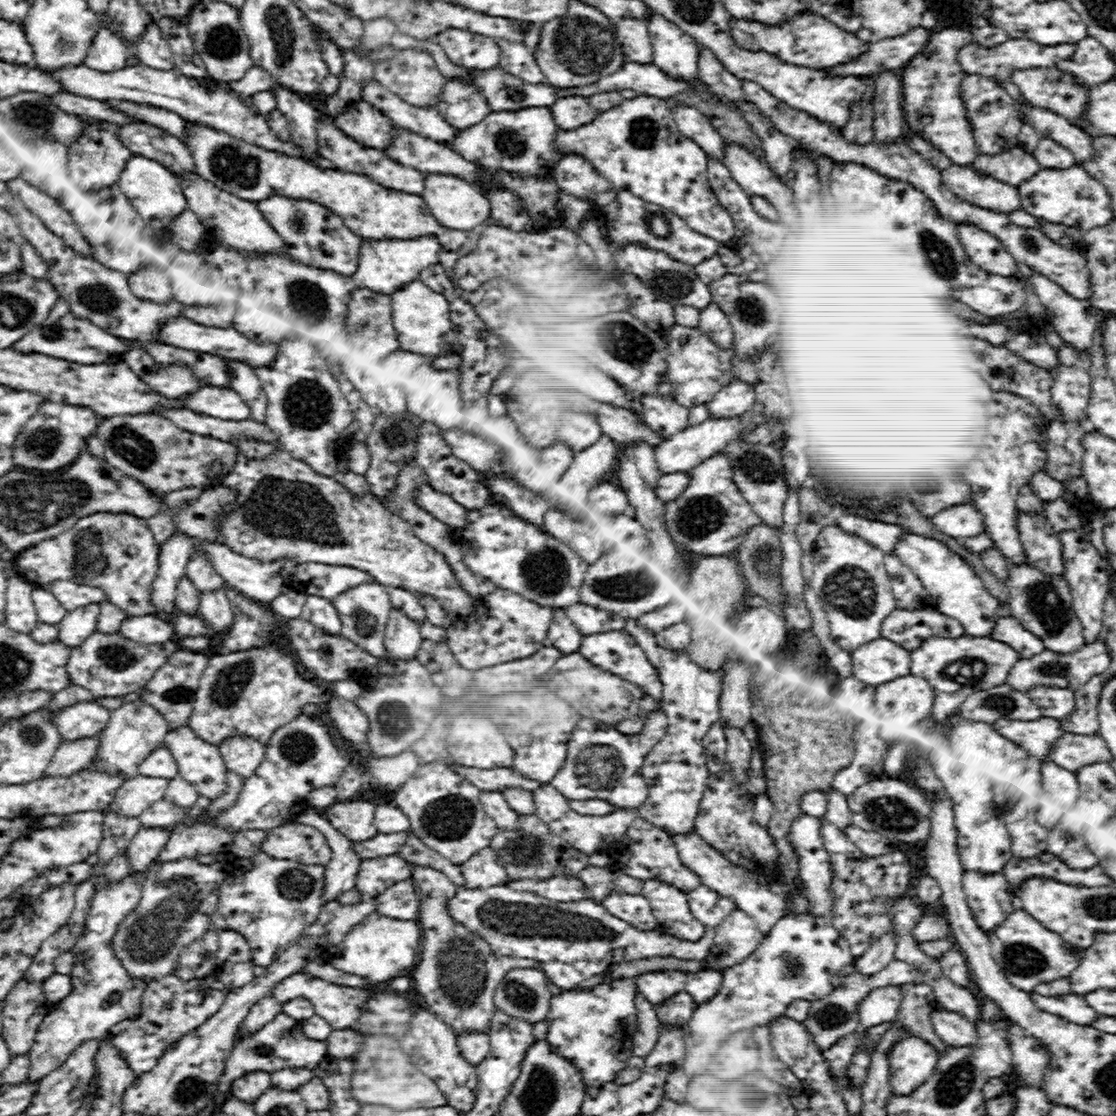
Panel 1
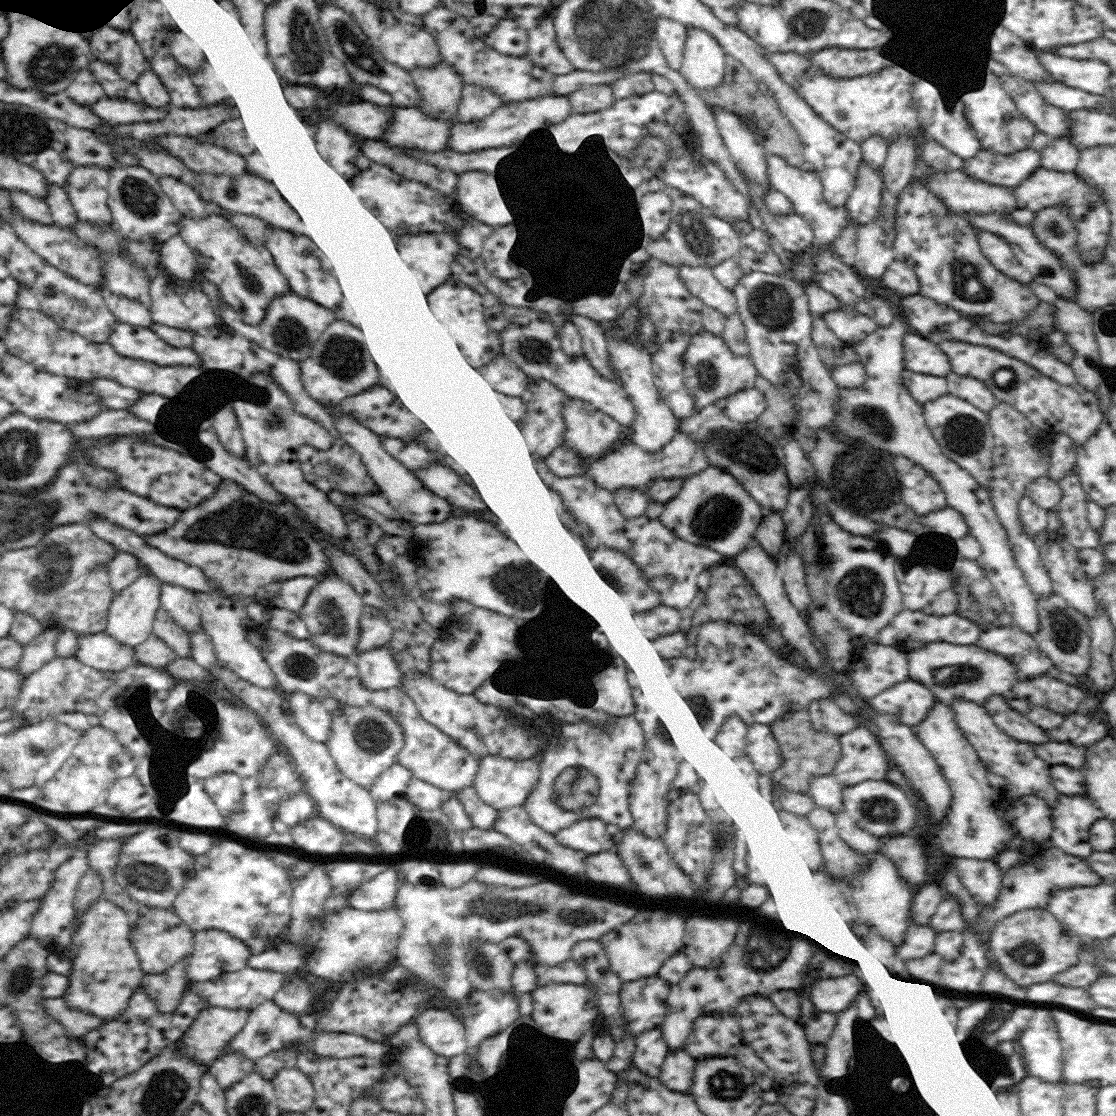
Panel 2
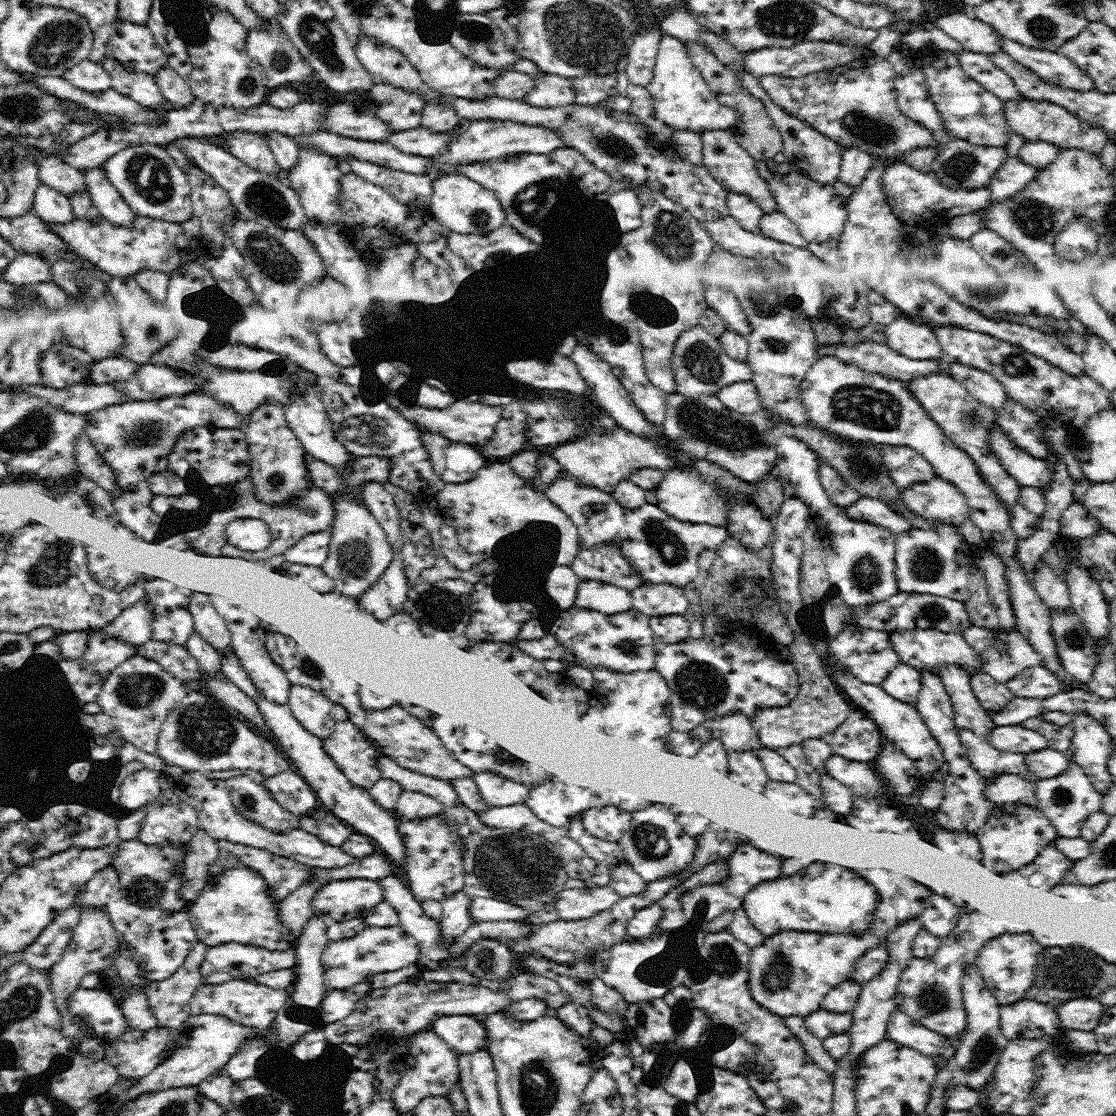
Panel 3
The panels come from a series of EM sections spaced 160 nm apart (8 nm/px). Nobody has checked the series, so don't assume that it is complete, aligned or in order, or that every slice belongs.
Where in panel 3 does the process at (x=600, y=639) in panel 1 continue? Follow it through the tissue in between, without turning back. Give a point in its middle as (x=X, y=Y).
(x=626, y=643)

